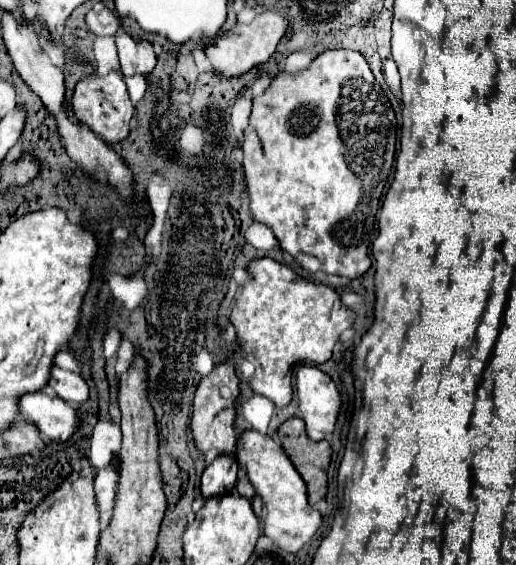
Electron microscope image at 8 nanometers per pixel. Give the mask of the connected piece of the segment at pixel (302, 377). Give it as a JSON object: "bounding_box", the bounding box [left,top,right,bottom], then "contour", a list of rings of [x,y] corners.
{"bounding_box":[296,364,342,440],"contour":[[[304,364],[296,372],[296,388],[300,398],[300,416],[312,440],[324,440],[334,432],[342,398],[332,378],[318,366]]]}

